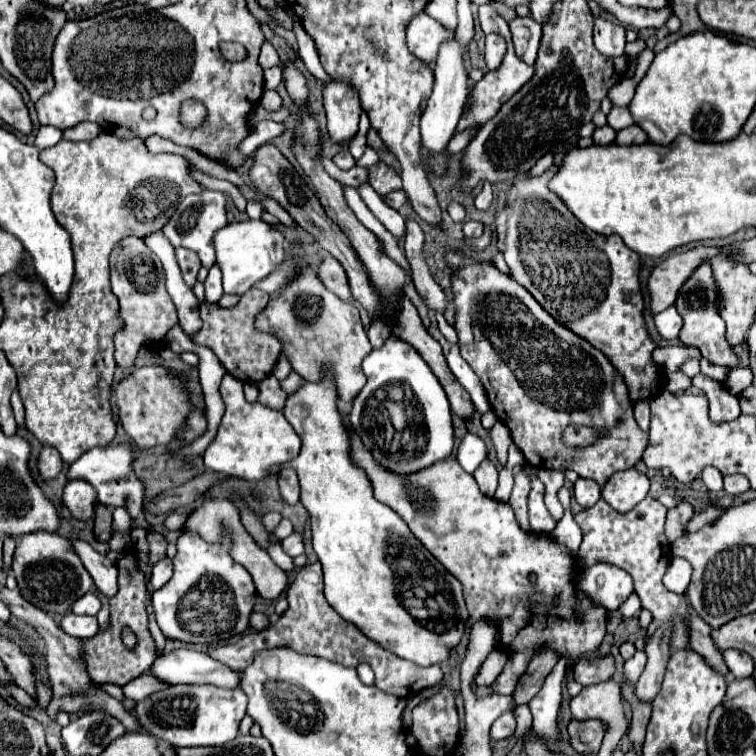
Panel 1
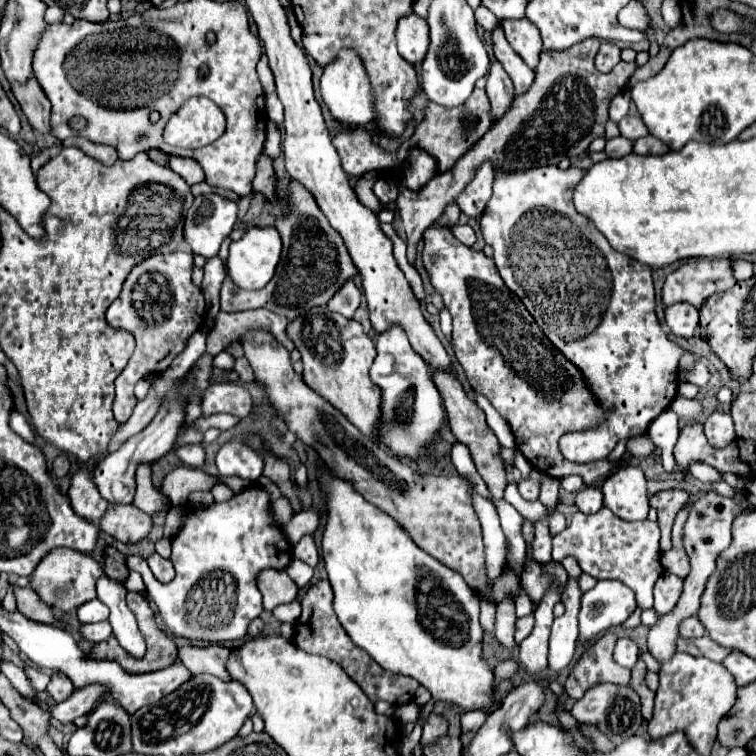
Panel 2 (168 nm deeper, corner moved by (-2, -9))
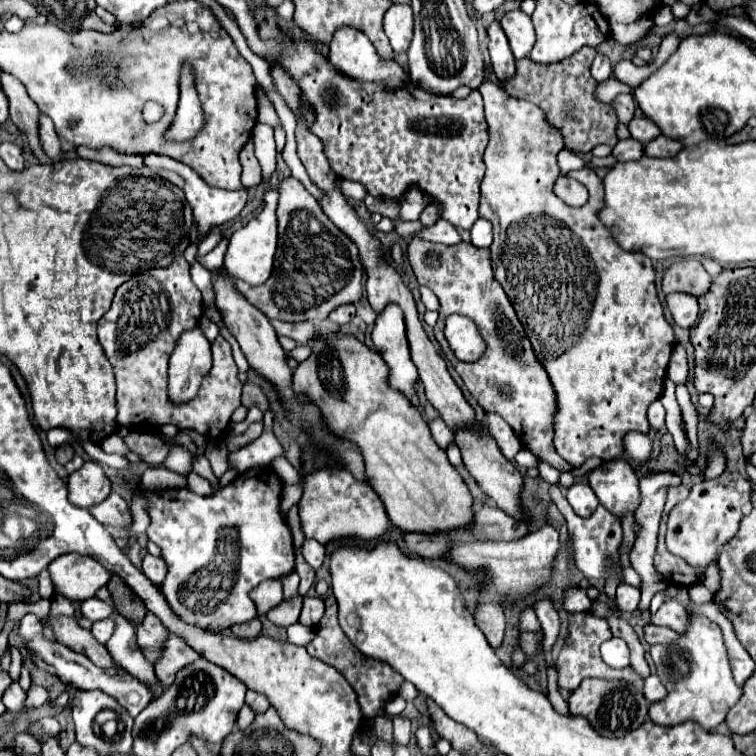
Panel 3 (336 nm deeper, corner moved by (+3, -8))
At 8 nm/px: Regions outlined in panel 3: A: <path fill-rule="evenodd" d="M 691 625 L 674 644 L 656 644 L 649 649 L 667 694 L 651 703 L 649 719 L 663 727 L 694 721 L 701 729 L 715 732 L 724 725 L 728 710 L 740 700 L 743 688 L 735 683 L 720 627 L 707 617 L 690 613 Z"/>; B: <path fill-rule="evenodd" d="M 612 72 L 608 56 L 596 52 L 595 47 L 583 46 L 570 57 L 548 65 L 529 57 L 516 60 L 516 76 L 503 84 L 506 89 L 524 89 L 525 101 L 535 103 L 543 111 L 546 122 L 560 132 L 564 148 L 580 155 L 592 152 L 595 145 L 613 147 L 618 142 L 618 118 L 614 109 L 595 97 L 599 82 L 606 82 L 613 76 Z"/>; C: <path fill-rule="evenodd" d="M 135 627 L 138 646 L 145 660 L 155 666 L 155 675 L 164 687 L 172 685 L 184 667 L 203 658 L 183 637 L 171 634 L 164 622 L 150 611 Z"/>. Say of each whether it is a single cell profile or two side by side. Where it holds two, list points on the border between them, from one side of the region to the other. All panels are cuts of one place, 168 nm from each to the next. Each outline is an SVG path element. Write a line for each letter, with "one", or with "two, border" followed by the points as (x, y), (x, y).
A: one
B: two, border (595, 51), (590, 66), (590, 74), (598, 82)
C: two, border (171, 634), (165, 640), (163, 652), (155, 665)

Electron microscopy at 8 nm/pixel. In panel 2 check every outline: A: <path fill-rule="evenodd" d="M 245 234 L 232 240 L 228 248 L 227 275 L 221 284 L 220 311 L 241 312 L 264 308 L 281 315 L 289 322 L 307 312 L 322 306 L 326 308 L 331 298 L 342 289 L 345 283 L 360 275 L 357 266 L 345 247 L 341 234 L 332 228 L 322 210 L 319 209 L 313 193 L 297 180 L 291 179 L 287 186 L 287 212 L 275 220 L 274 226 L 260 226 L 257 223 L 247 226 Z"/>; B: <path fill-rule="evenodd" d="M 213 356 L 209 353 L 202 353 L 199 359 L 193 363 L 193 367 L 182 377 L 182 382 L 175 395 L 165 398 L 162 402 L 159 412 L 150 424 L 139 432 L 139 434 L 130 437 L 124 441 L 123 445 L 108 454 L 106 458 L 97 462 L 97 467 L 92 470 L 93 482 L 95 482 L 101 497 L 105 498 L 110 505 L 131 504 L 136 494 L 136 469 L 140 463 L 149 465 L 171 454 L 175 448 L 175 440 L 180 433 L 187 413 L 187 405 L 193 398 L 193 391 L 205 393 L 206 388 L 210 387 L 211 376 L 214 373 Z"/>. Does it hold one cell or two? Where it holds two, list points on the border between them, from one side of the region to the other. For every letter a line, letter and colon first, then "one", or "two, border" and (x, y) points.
A: two, border (274, 225), (280, 235), (281, 250), (270, 280), (258, 289), (244, 289), (227, 275)
B: one

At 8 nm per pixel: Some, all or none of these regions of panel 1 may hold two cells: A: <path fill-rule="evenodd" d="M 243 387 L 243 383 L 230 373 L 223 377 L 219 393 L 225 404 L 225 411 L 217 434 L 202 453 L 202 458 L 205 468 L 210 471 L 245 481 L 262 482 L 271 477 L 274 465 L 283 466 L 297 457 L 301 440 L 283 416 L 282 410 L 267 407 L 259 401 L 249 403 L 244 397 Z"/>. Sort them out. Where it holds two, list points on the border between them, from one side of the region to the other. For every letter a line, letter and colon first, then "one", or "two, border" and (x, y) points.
A: one

